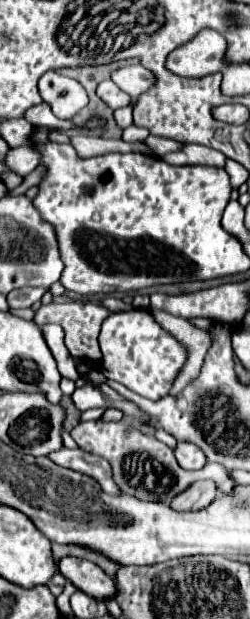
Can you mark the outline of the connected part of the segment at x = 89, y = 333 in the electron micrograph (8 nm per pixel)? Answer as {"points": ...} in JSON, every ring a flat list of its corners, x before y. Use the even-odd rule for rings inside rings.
{"points":[[56,302,42,306,36,312,36,322,58,322,64,328,64,342,70,354,76,360,102,360,102,352,98,346,98,332,104,318,110,314,106,308,90,302,64,302,60,306]]}

